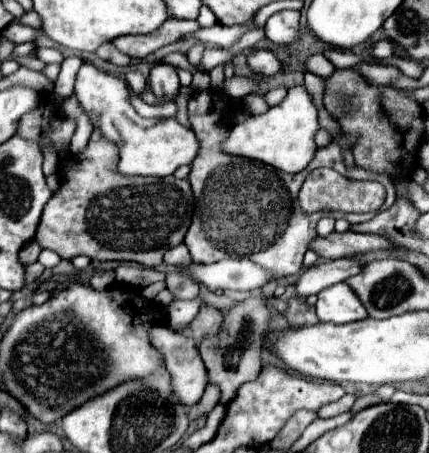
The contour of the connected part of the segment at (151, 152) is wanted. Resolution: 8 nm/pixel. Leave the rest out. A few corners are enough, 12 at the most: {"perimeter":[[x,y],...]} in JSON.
{"perimeter":[[92,65],[74,95],[118,147],[120,175],[168,177],[198,141],[176,119],[144,119],[128,85]]}

